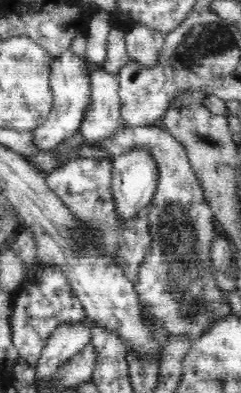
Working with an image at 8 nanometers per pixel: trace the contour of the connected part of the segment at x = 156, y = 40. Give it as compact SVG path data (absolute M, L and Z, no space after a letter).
M146 25L131 26L125 37L129 60L138 65L154 67L159 61L166 36L166 33Z

